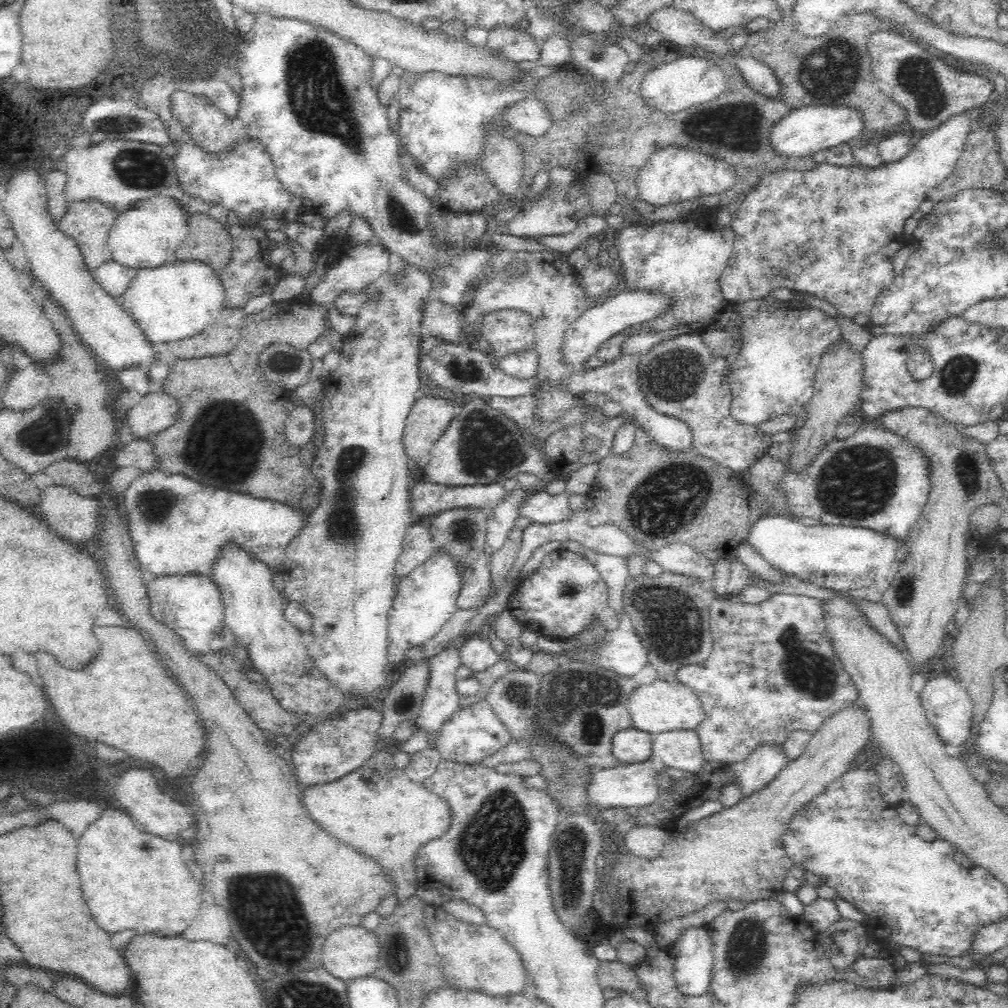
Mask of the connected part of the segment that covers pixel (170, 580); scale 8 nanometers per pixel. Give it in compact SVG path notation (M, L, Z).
M174 574L156 576L147 582L151 611L164 624L180 630L180 635L192 650L204 655L222 648L220 632L225 627L223 600L218 585L206 574Z

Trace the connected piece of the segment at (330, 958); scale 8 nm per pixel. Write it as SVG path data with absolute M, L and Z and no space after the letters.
M344 926L336 929L325 940L322 947L322 964L336 978L349 980L352 978L372 975L380 961L380 941L375 931L366 930L363 926Z

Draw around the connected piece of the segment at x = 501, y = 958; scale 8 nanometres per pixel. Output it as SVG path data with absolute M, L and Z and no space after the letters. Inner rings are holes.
M428 905L425 908L425 917L442 962L447 984L464 986L493 996L517 995L525 992L527 970L524 963L496 929L486 923L462 922L444 913L440 905Z

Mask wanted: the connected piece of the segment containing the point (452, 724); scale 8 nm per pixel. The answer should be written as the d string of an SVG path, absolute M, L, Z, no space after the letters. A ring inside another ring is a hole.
M485 698L466 704L459 705L450 716L444 718L438 732L430 736L441 759L463 765L482 764L488 757L495 756L512 740L511 730L507 723L499 717L495 707Z

